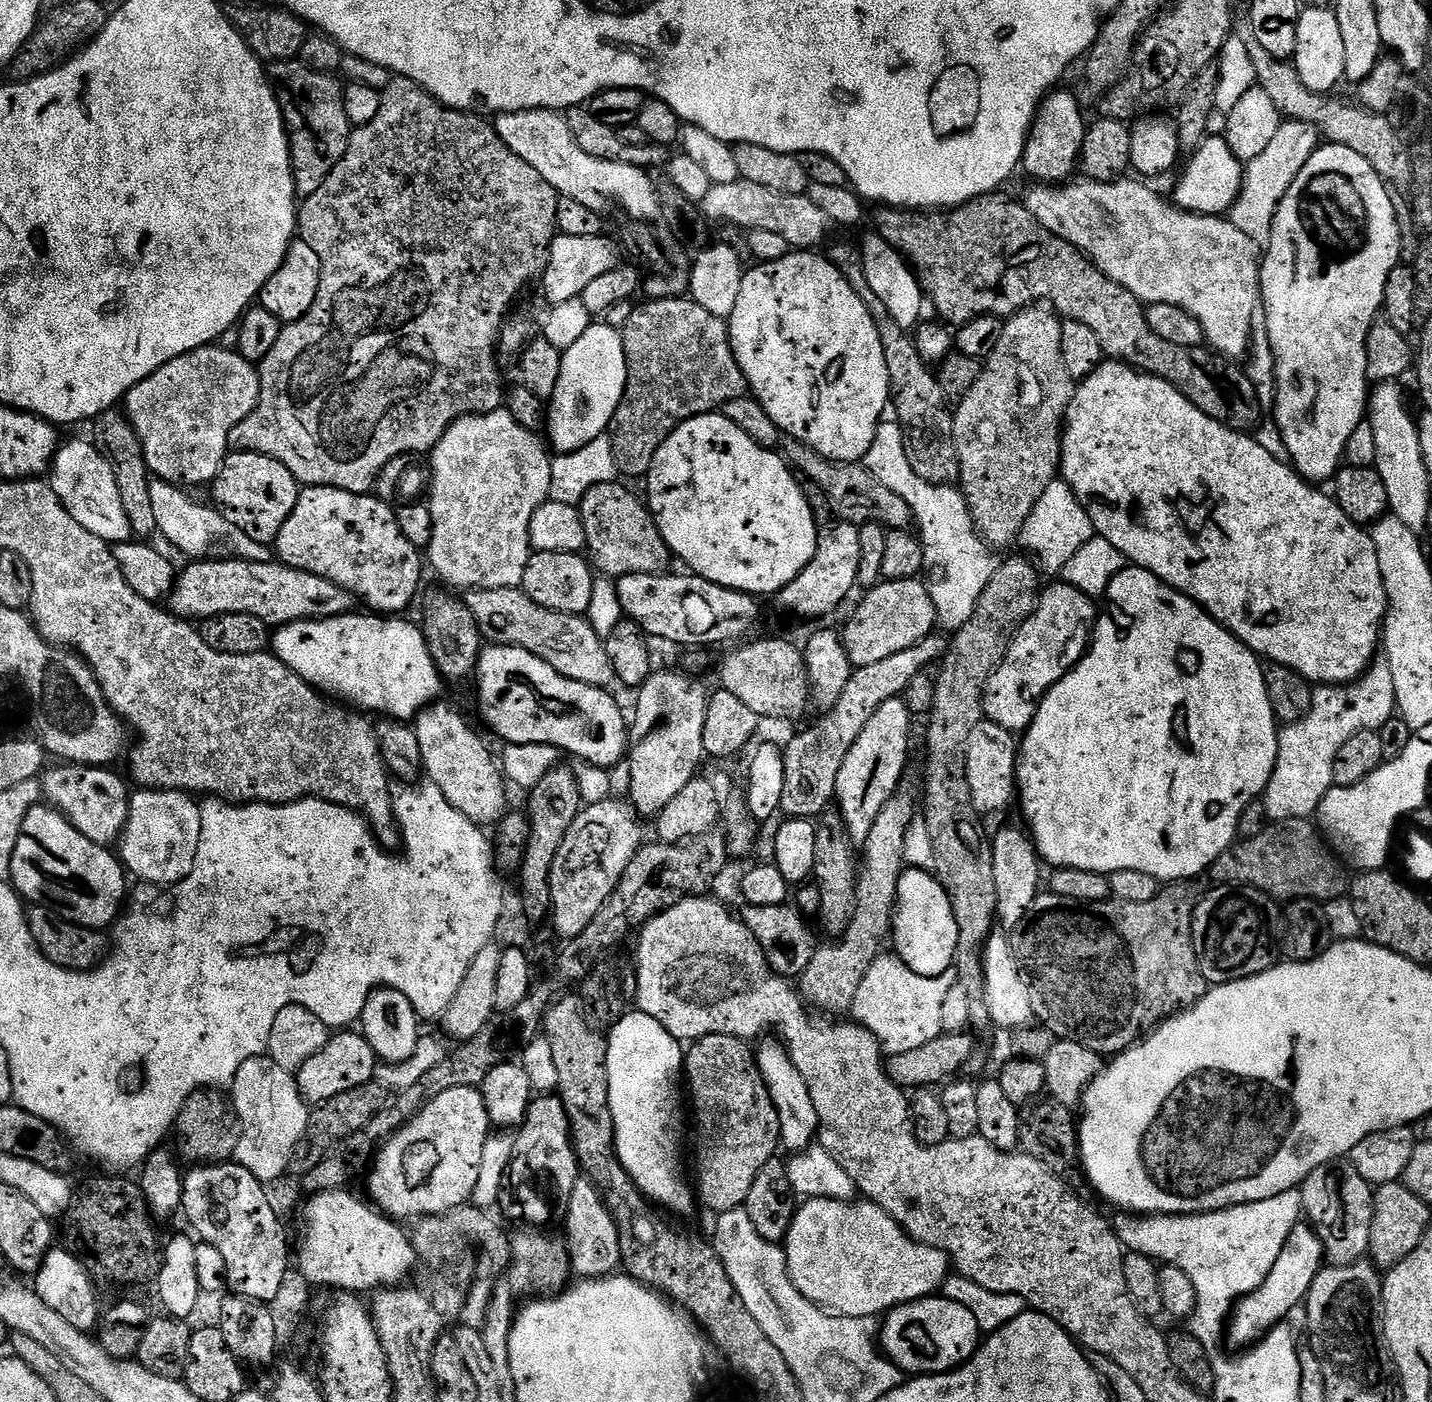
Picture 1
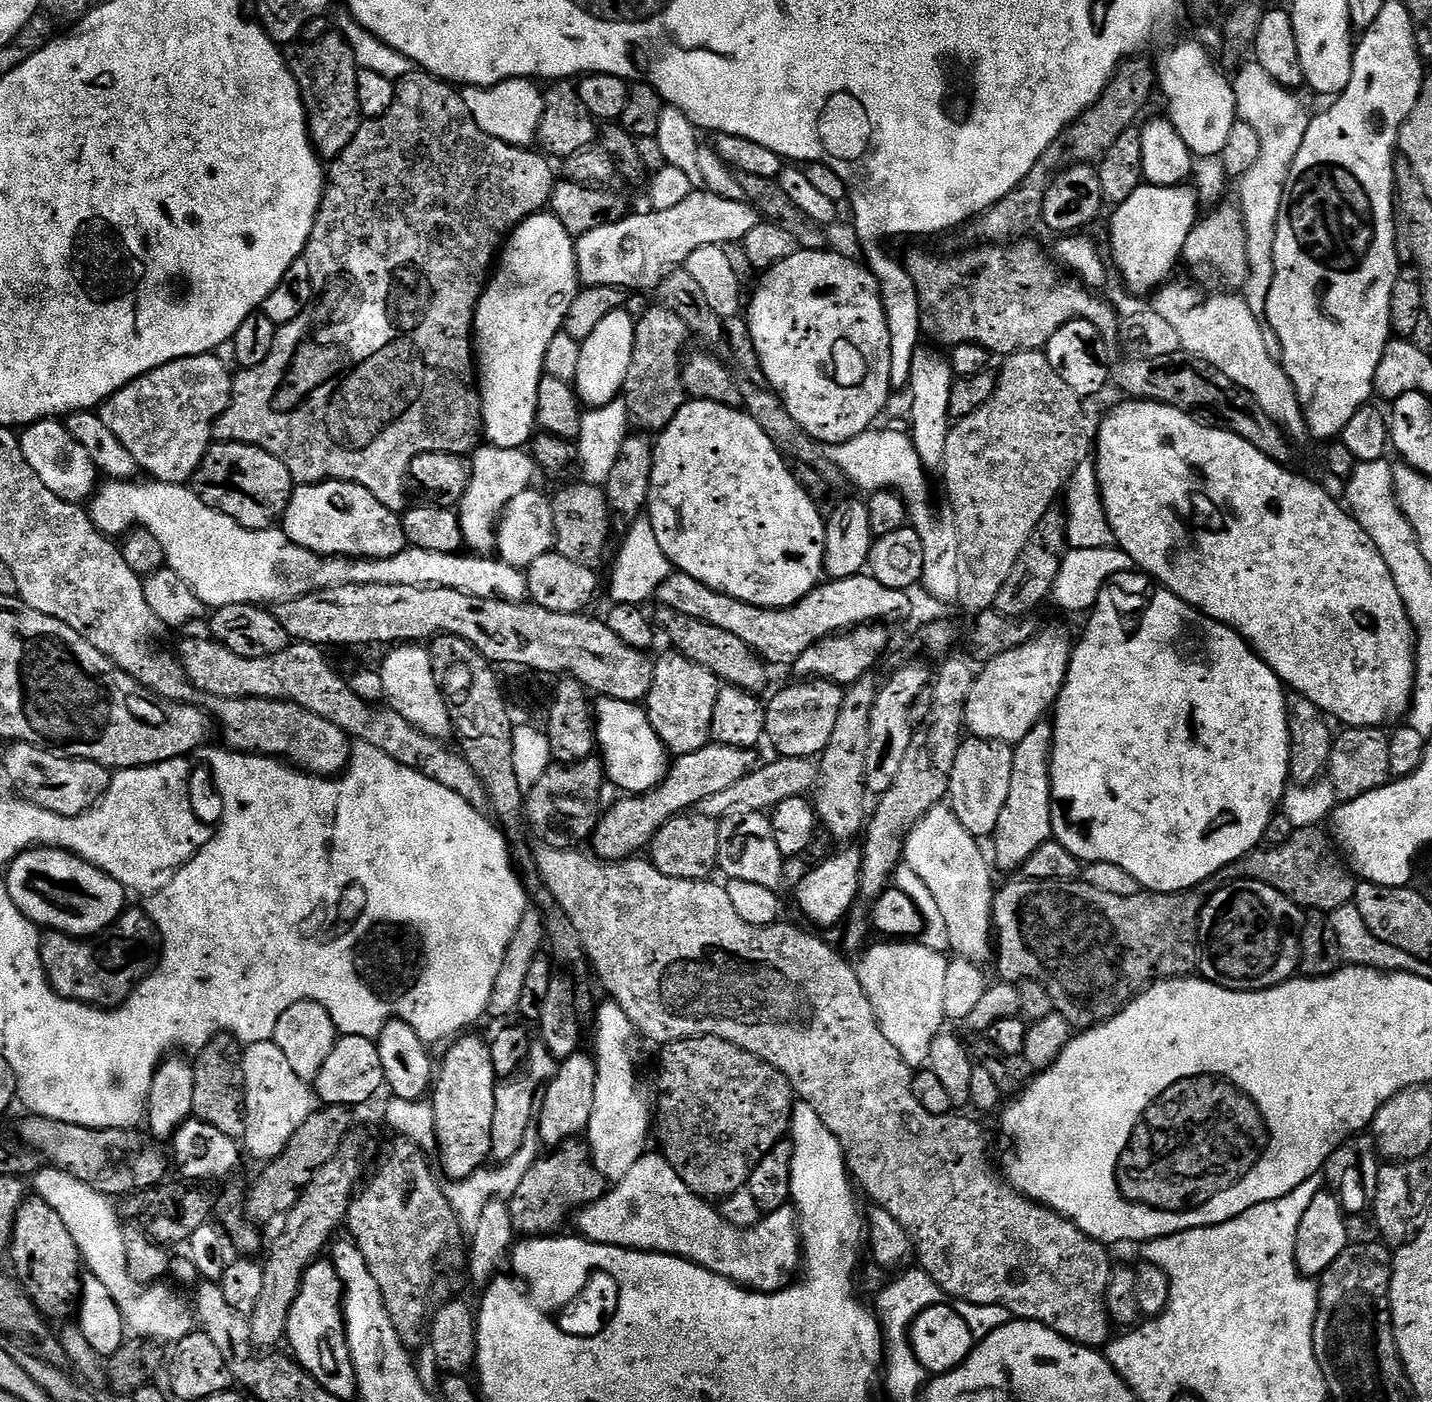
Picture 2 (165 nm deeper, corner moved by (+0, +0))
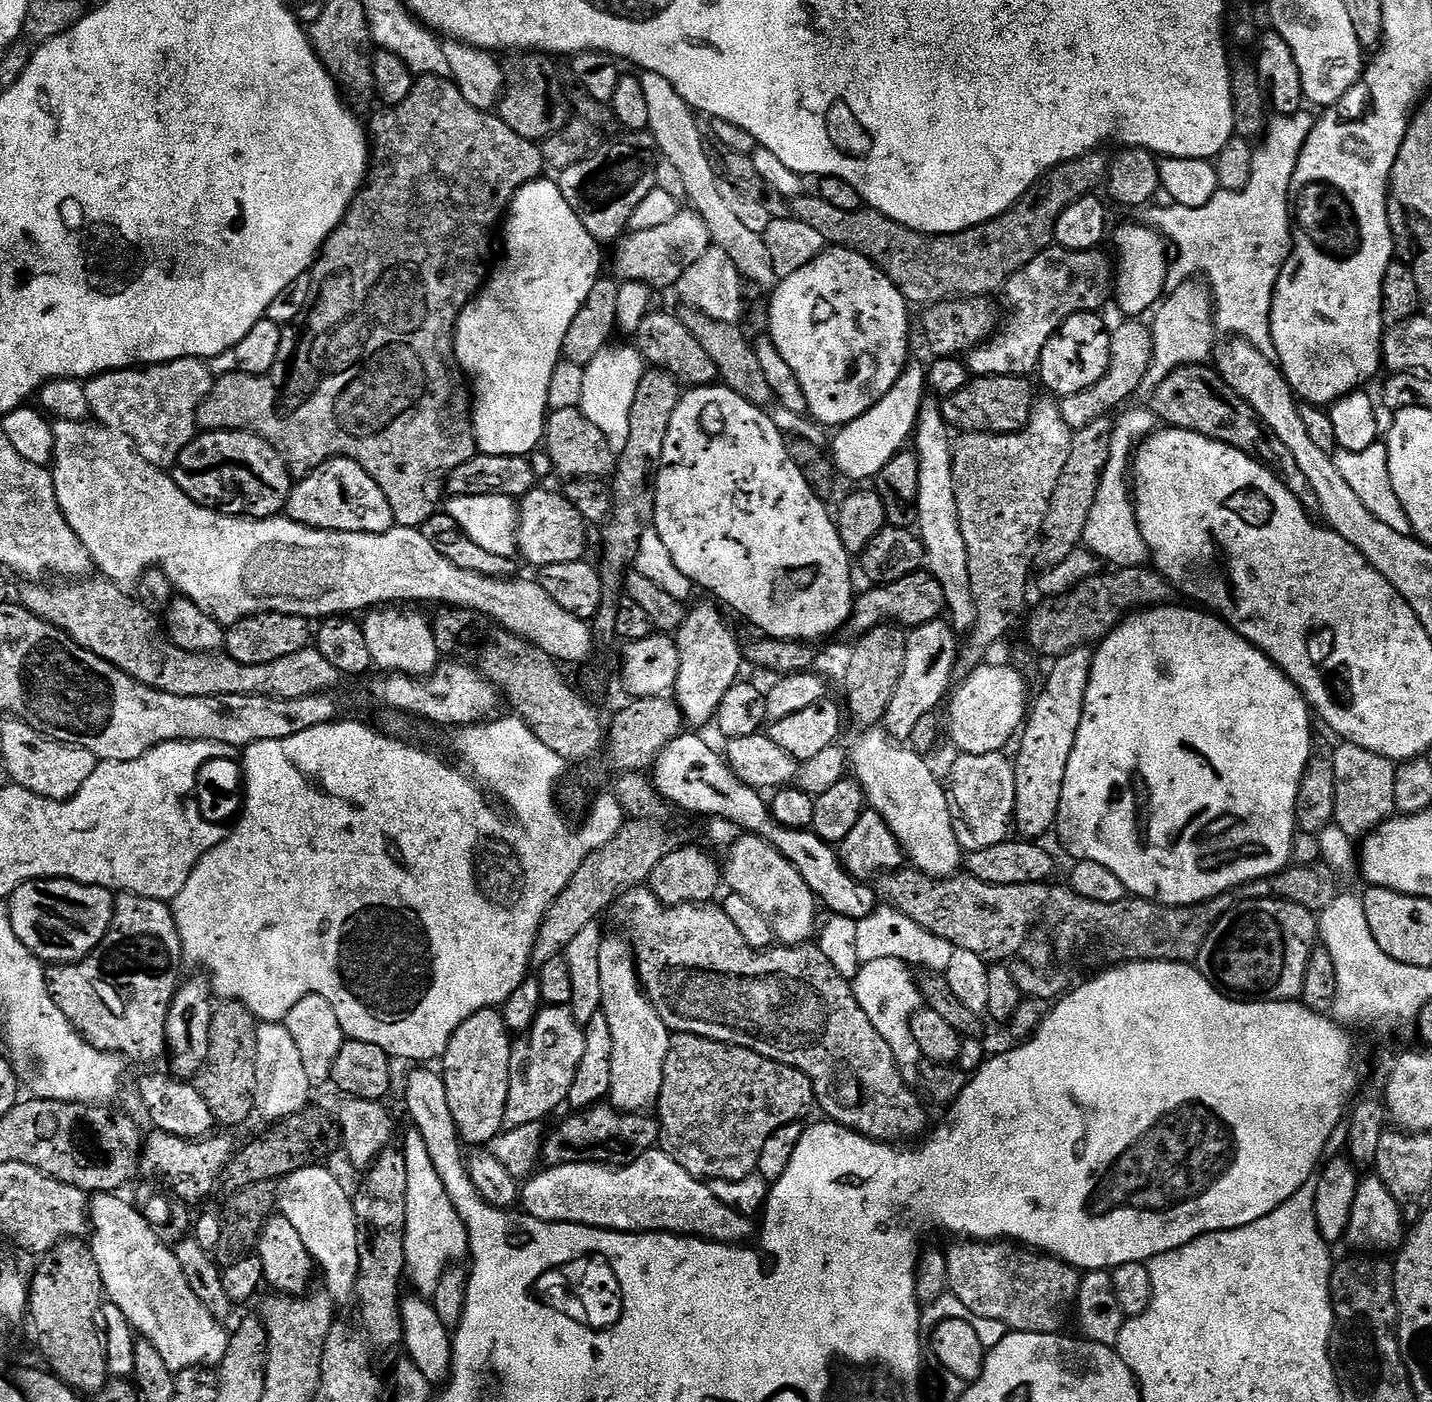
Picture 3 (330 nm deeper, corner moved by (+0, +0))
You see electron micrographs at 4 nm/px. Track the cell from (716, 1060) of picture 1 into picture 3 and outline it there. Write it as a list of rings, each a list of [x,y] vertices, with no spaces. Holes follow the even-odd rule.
[[[677,1032],[670,1042],[670,1054],[666,1054],[666,1066],[662,1070],[658,1144],[682,1170],[697,1180],[741,1180],[756,1171],[758,1154],[762,1146],[766,1146],[766,1138],[786,1124],[803,1121],[803,1116],[815,1104],[814,1086],[802,1070],[779,1064],[742,1046]]]

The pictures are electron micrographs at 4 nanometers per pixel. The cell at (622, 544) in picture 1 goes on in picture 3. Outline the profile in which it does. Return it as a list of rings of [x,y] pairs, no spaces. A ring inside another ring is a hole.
[[[535,486],[518,500],[518,519],[516,522],[516,551],[519,559],[533,564],[536,570],[546,566],[558,566],[558,562],[578,562],[585,559],[584,551],[588,548],[589,525],[585,524],[582,514],[570,506],[570,502],[559,491],[551,492],[548,488]]]

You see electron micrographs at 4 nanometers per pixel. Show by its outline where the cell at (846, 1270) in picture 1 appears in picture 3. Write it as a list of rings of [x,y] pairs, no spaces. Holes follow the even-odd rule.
[[[653,1150],[642,1154],[636,1160],[627,1161],[623,1165],[625,1168],[604,1168],[603,1163],[593,1162],[591,1164],[553,1164],[545,1167],[545,1172],[537,1171],[531,1178],[525,1179],[522,1184],[519,1203],[522,1205],[523,1211],[529,1216],[538,1218],[542,1222],[550,1222],[551,1224],[584,1224],[588,1228],[604,1228],[608,1232],[675,1232],[677,1236],[703,1236],[705,1240],[717,1240],[723,1244],[735,1244],[744,1242],[748,1235],[753,1235],[754,1224],[749,1217],[744,1216],[736,1209],[726,1206],[726,1202],[722,1202],[712,1193],[711,1187],[703,1180],[697,1180],[691,1176],[686,1170],[682,1170],[682,1166],[678,1166],[678,1162],[674,1162],[674,1158],[670,1158],[663,1150]]]

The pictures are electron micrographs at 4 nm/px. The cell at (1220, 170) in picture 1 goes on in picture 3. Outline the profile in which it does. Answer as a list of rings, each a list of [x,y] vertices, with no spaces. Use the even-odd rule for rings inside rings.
[[[1147,223],[1124,224],[1116,232],[1116,256],[1118,271],[1114,276],[1114,304],[1117,304],[1128,318],[1143,317],[1140,316],[1143,312],[1151,313],[1163,301],[1168,288],[1169,245],[1164,237]]]

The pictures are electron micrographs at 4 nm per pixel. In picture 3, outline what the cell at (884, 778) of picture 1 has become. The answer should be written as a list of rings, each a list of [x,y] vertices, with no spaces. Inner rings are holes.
[[[944,618],[931,620],[908,632],[906,662],[902,670],[902,678],[898,678],[898,686],[894,690],[894,698],[890,698],[890,706],[886,710],[882,721],[882,727],[888,735],[895,736],[901,742],[907,741],[919,719],[925,714],[936,712],[939,709],[939,704],[941,703],[941,707],[945,703],[946,695],[950,690],[950,684],[948,688],[948,682],[952,678],[952,670],[954,672],[958,666],[958,643],[956,644],[956,639],[958,639],[956,629]]]

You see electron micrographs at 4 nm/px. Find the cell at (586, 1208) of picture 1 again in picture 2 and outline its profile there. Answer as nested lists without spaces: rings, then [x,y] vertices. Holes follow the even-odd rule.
[[[607,1002],[596,1012],[596,1081],[594,1082],[594,1110],[586,1133],[588,1155],[605,1181],[626,1178],[630,1170],[646,1155],[644,1148],[650,1140],[650,1100],[640,1089],[636,1073],[636,1040],[638,1033],[630,1018],[615,1002]]]

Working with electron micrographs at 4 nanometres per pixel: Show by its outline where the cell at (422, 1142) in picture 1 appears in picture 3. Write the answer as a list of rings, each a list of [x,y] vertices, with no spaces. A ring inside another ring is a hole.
[[[483,1008],[474,1013],[470,1018],[466,1018],[462,1022],[462,1026],[458,1026],[458,1030],[454,1030],[454,1034],[446,1046],[446,1050],[442,1057],[442,1065],[444,1064],[444,1068],[442,1067],[442,1075],[444,1078],[444,1085],[446,1086],[446,1102],[450,1102],[450,1114],[454,1114],[454,1122],[458,1126],[461,1141],[463,1141],[465,1145],[476,1144],[472,1146],[488,1146],[496,1136],[500,1135],[500,1133],[505,1130],[503,1114],[506,1111],[506,1096],[510,1085],[510,1058],[513,1043],[513,1037],[510,1035],[508,1028],[504,1025],[503,1015],[501,1015],[496,1008]]]

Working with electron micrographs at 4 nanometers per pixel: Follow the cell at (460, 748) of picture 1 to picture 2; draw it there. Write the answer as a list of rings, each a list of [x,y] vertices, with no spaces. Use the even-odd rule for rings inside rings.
[[[419,643],[401,644],[389,652],[392,653],[385,658],[384,665],[379,665],[378,668],[387,707],[402,714],[402,718],[406,718],[410,726],[422,730],[422,734],[435,740],[451,741],[451,736],[454,736],[452,719],[448,713],[448,704],[444,700],[444,691],[434,678],[434,666],[430,662],[427,647]]]

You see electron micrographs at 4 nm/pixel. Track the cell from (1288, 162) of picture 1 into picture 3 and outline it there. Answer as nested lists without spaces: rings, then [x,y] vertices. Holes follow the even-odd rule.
[[[1187,282],[1169,291],[1155,309],[1152,318],[1152,361],[1150,370],[1146,370],[1146,378],[1142,378],[1140,383],[1140,392],[1144,394],[1154,393],[1157,386],[1166,382],[1170,374],[1174,374],[1187,364],[1204,364],[1211,361],[1218,344],[1218,329],[1214,323],[1214,301],[1207,283]]]

